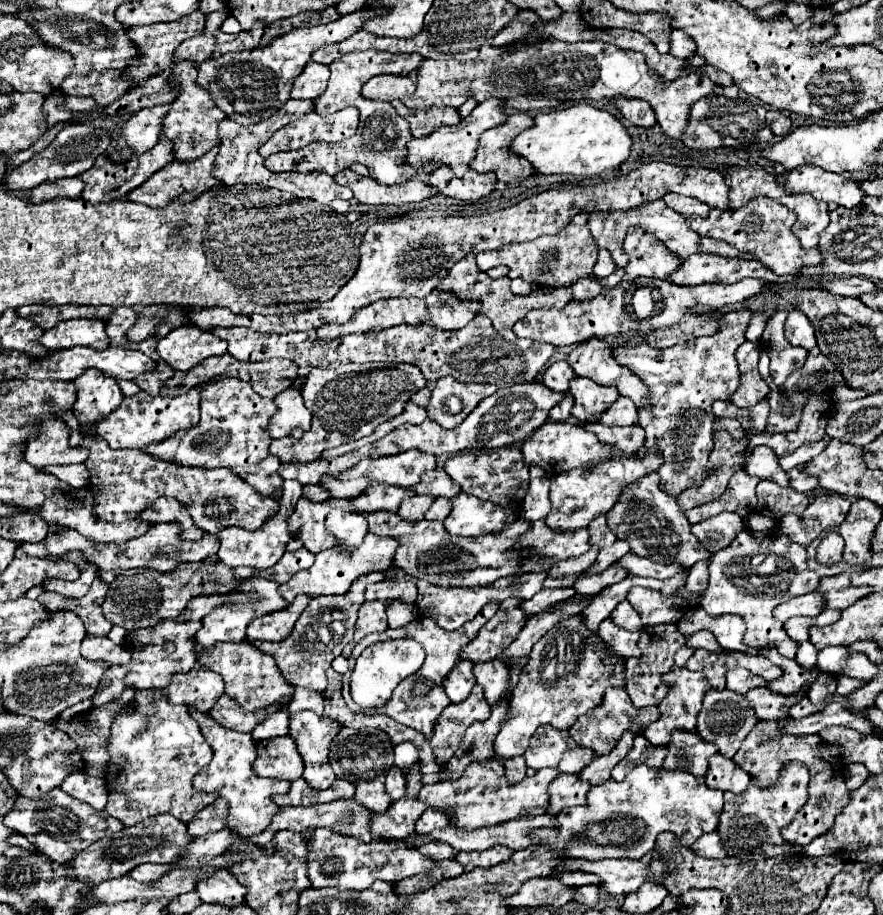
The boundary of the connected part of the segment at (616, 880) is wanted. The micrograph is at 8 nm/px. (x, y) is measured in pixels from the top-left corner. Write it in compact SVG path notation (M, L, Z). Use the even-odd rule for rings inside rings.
M646 854L642 860L576 860L567 858L559 866L556 873L567 870L584 870L598 874L602 878L602 890L608 894L630 894L640 888L642 882L648 880L648 870L646 866L650 864L650 878L658 882L662 874L666 872L664 862L650 854Z

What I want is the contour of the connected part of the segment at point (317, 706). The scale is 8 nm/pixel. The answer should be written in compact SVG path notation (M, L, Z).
M296 688L294 698L290 700L290 704L286 708L288 708L290 716L300 712L300 710L312 710L316 714L322 714L324 696L322 696L322 692L314 692L314 690L308 690L308 688Z

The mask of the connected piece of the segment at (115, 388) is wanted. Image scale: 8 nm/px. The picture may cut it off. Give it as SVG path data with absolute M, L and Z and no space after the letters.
M84 370L78 380L72 380L76 386L76 404L74 416L80 424L94 424L114 412L124 394L116 378L98 374L98 370Z

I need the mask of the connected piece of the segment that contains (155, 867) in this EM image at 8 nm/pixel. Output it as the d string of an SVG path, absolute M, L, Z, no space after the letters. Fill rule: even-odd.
M146 862L146 864L136 866L134 870L130 870L128 876L134 878L134 880L140 880L140 882L150 882L150 880L158 880L158 878L162 878L166 872L168 872L168 866Z

